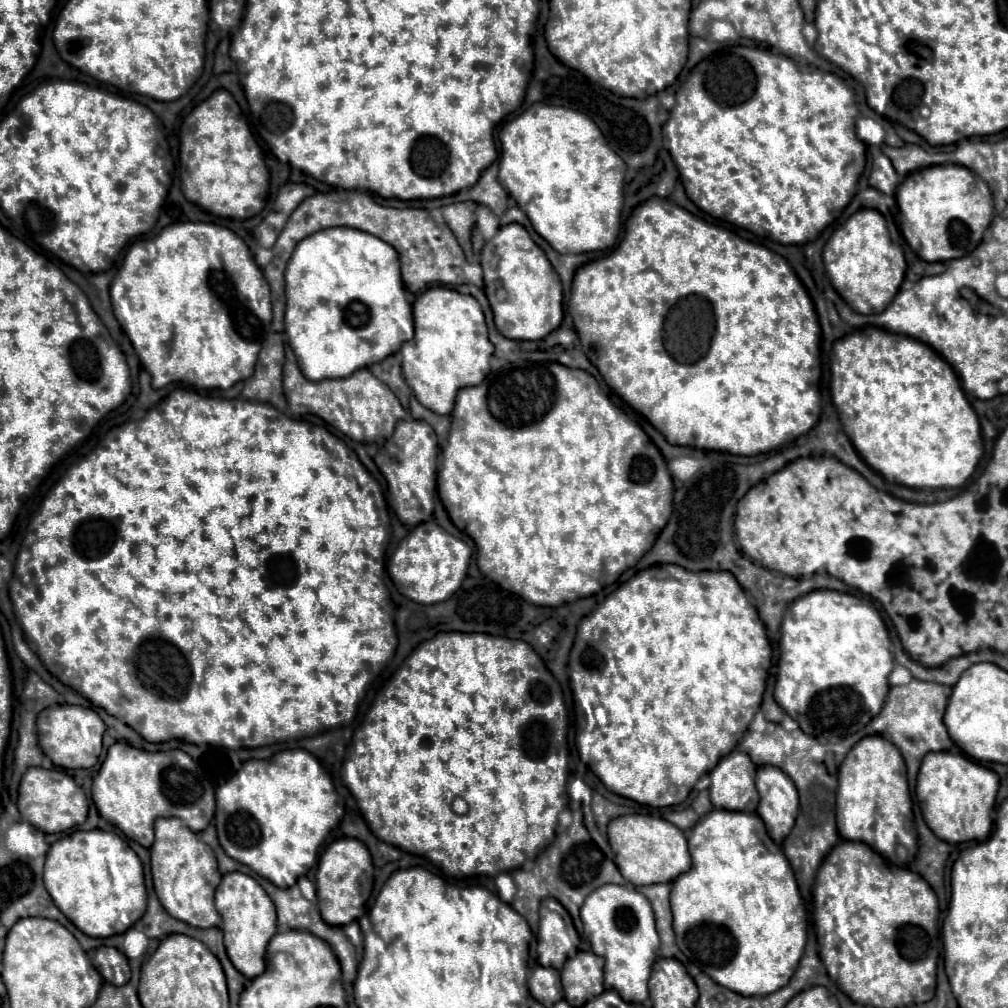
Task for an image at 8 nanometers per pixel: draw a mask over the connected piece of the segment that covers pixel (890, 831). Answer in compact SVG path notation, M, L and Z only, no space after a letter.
M865 736L845 756L839 768L837 830L845 840L865 842L885 860L905 866L917 850L907 770L901 752L883 736Z

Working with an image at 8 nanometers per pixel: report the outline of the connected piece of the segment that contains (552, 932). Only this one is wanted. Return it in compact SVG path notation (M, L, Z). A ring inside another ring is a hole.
M546 898L541 902L539 908L541 922L539 922L539 932L537 932L537 954L539 954L539 964L541 966L551 966L555 970L561 970L565 960L575 956L578 952L580 937L574 927L572 919L567 910L554 898Z

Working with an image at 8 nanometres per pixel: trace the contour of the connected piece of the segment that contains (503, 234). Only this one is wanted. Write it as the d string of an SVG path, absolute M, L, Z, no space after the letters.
M521 224L501 226L481 250L485 294L493 308L497 330L513 340L541 340L563 318L563 288L545 252L531 240Z

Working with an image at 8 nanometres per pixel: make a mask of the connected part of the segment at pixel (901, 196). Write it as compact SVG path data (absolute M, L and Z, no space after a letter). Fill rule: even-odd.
M941 164L911 172L895 198L899 207L896 223L910 248L927 262L969 256L979 246L993 218L993 196L987 184L959 164Z

